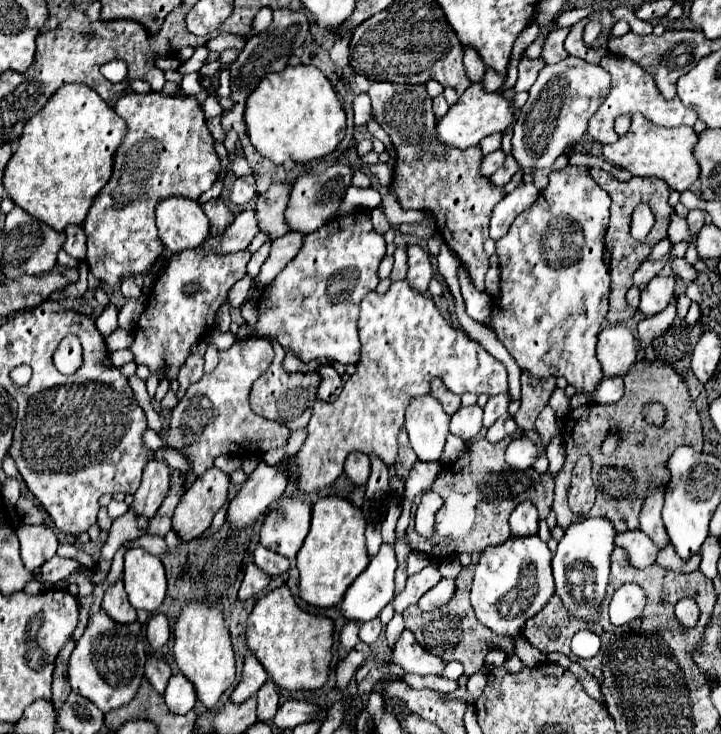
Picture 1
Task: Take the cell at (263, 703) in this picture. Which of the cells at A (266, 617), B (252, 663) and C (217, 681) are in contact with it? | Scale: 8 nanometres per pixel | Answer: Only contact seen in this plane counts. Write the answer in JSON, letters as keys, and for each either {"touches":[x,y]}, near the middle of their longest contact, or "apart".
{"A":{"touches":[275,685]},"B":{"touches":[260,688]},"C":"apart"}

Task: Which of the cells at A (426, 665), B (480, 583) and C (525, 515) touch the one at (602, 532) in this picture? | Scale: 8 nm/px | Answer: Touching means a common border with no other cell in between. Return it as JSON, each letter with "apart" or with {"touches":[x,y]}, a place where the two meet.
{"A":"apart","B":{"touches":[552,574]},"C":"apart"}

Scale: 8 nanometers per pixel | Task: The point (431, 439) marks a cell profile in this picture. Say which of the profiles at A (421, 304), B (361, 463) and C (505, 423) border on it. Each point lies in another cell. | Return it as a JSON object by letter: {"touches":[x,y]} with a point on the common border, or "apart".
{"A":{"touches":[407,405]},"B":"apart","C":"apart"}

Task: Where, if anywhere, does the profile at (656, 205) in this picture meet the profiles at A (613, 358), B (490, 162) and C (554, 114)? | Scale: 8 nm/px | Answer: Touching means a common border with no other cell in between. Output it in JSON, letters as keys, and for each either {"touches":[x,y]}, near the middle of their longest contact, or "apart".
{"A":{"touches":[615,324]},"B":"apart","C":"apart"}

